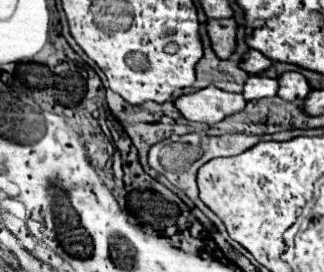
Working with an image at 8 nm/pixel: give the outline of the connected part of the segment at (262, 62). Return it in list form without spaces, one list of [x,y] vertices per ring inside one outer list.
[[[250,49],[244,63],[242,63],[242,69],[248,71],[250,75],[258,75],[258,73],[266,71],[268,67],[272,67],[272,61],[264,53],[258,53],[256,49]]]

